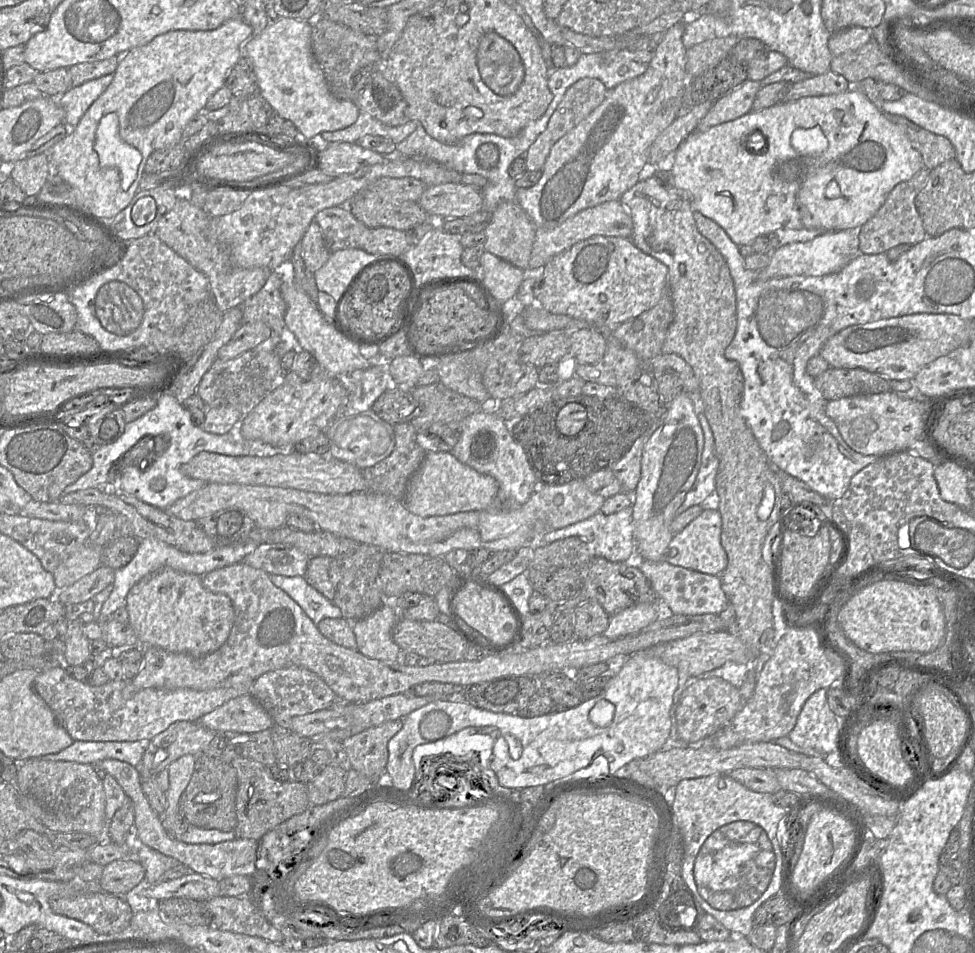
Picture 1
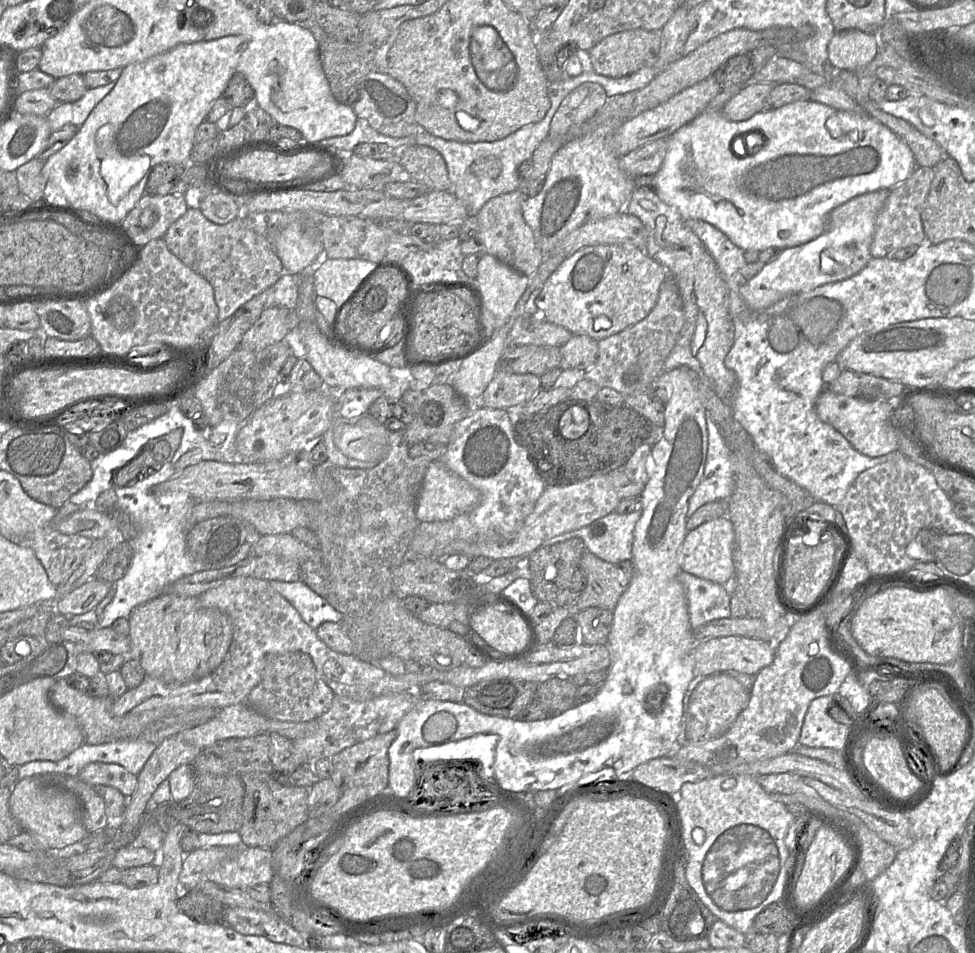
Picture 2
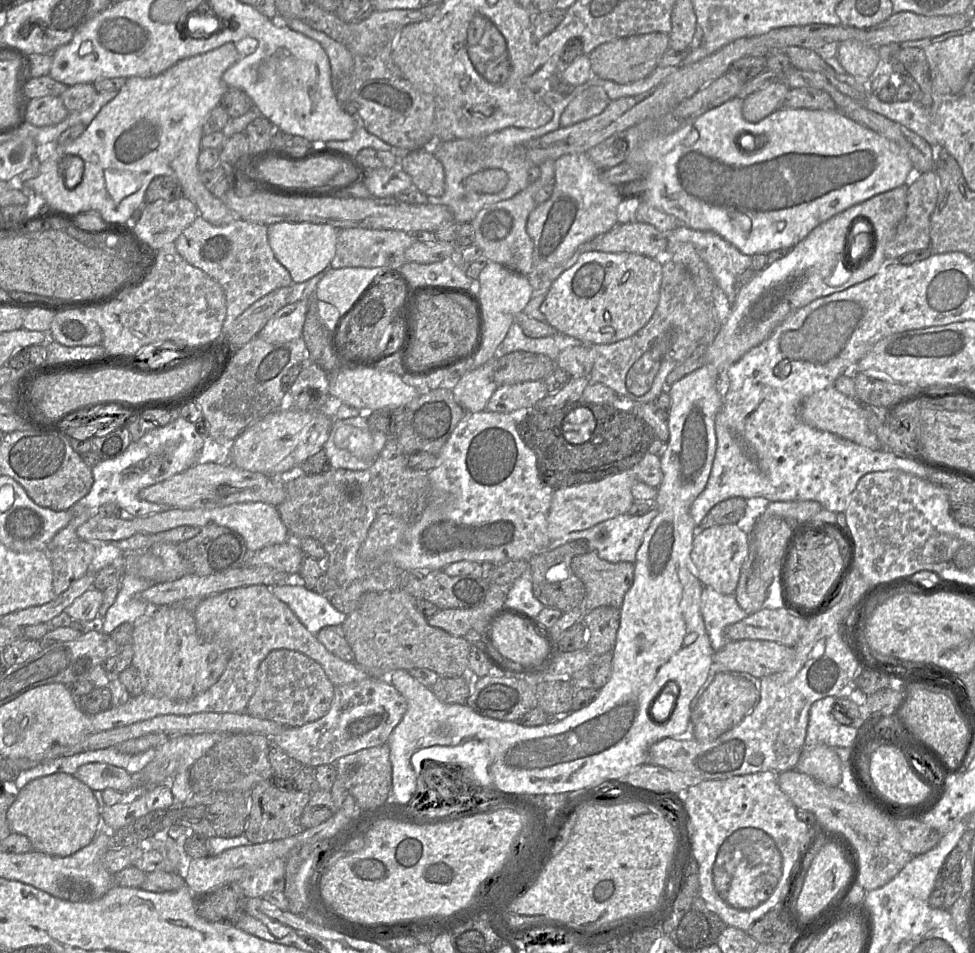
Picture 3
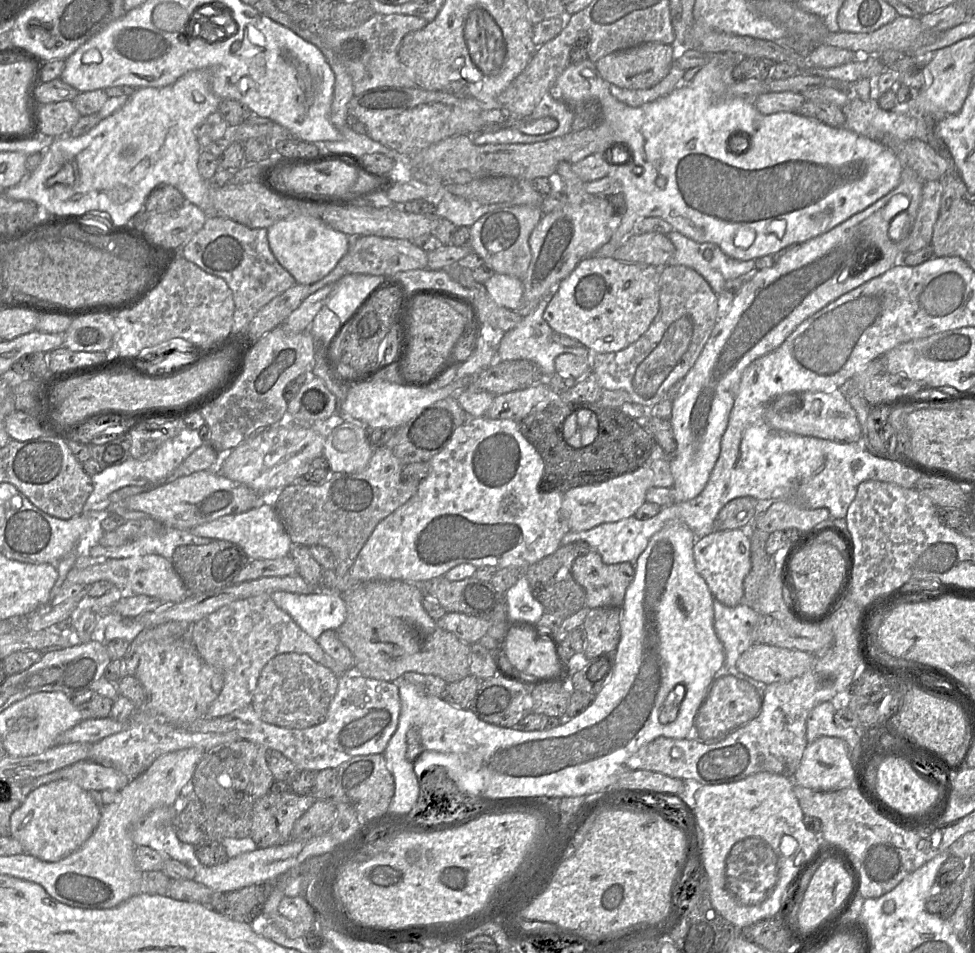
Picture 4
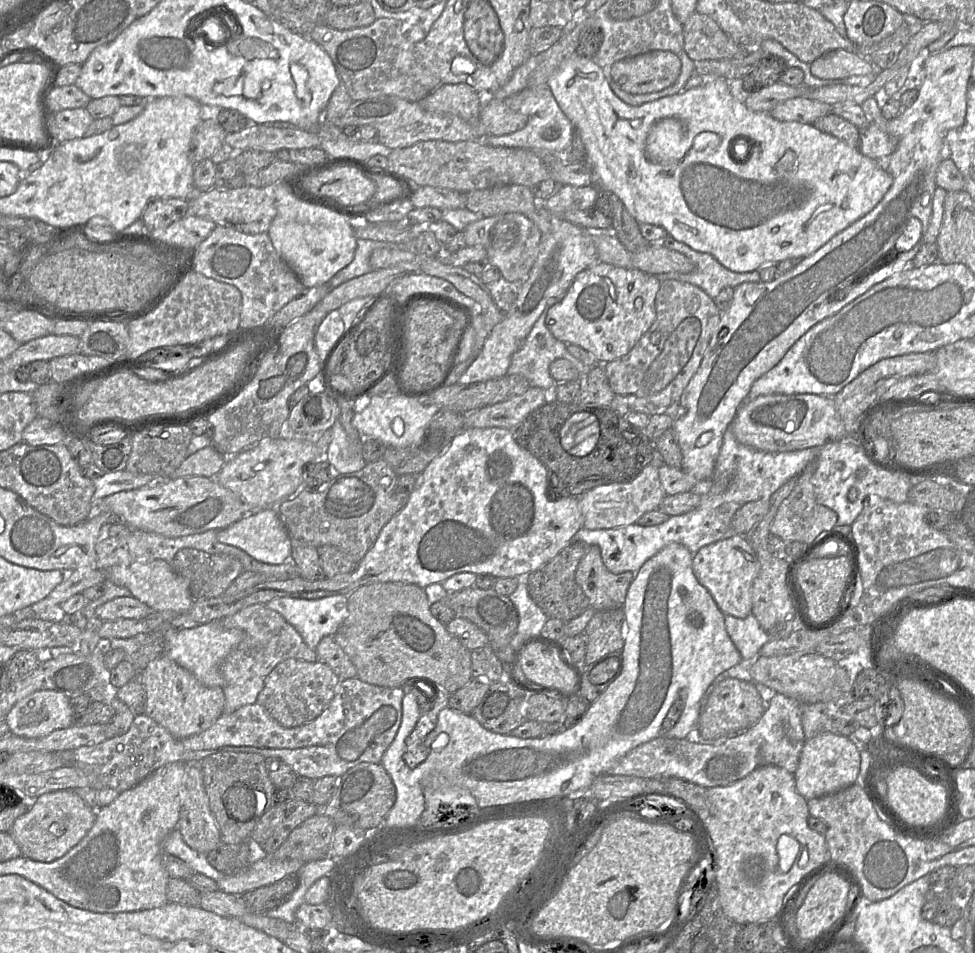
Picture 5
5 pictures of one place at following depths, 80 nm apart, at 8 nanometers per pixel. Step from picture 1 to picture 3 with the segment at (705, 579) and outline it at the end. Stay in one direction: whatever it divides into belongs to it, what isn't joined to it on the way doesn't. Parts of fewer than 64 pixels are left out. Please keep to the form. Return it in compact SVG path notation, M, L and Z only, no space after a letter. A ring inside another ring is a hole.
M704 586L702 590L701 612L715 652L730 642L725 636L725 628L748 616L738 605L734 594L724 595L709 586Z

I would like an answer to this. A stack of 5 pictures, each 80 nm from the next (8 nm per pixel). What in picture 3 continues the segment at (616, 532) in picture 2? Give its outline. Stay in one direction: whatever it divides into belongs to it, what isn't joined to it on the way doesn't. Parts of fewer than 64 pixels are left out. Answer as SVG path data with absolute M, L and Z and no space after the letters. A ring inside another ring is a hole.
M655 507L642 516L633 516L628 513L619 515L615 518L598 523L586 530L571 532L558 539L552 540L549 544L549 549L554 549L573 540L585 540L588 542L590 550L595 551L603 560L611 563L630 562L634 564L644 534L656 515L657 510Z

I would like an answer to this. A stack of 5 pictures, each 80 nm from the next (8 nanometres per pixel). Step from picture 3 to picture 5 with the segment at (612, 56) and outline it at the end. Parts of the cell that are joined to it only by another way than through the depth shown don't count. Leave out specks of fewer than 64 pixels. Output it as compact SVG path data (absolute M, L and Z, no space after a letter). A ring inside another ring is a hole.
M656 50L619 60L609 72L622 90L631 94L650 94L675 83L681 72L681 61L678 54Z

